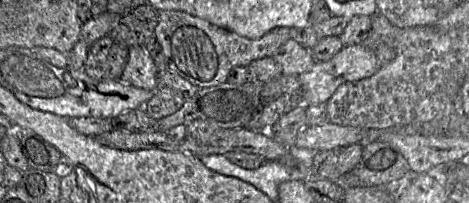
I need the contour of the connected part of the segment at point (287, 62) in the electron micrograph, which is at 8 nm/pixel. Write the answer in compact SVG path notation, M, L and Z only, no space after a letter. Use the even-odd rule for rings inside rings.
M291 38L278 48L273 58L281 66L282 73L287 75L298 76L311 70L316 63L310 49Z

